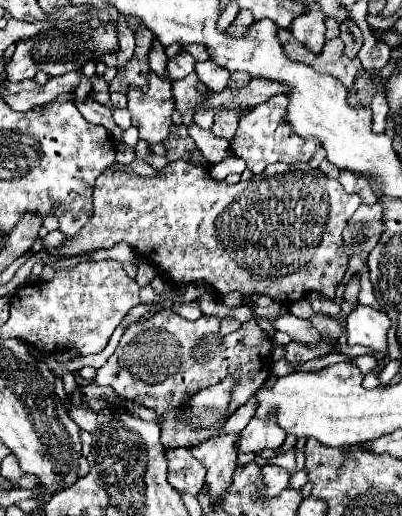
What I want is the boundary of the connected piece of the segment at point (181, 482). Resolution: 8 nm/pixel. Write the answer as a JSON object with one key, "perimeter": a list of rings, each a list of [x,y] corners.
{"perimeter":[[[174,448],[168,452],[168,482],[174,490],[196,496],[204,482],[202,464],[188,448]]]}

